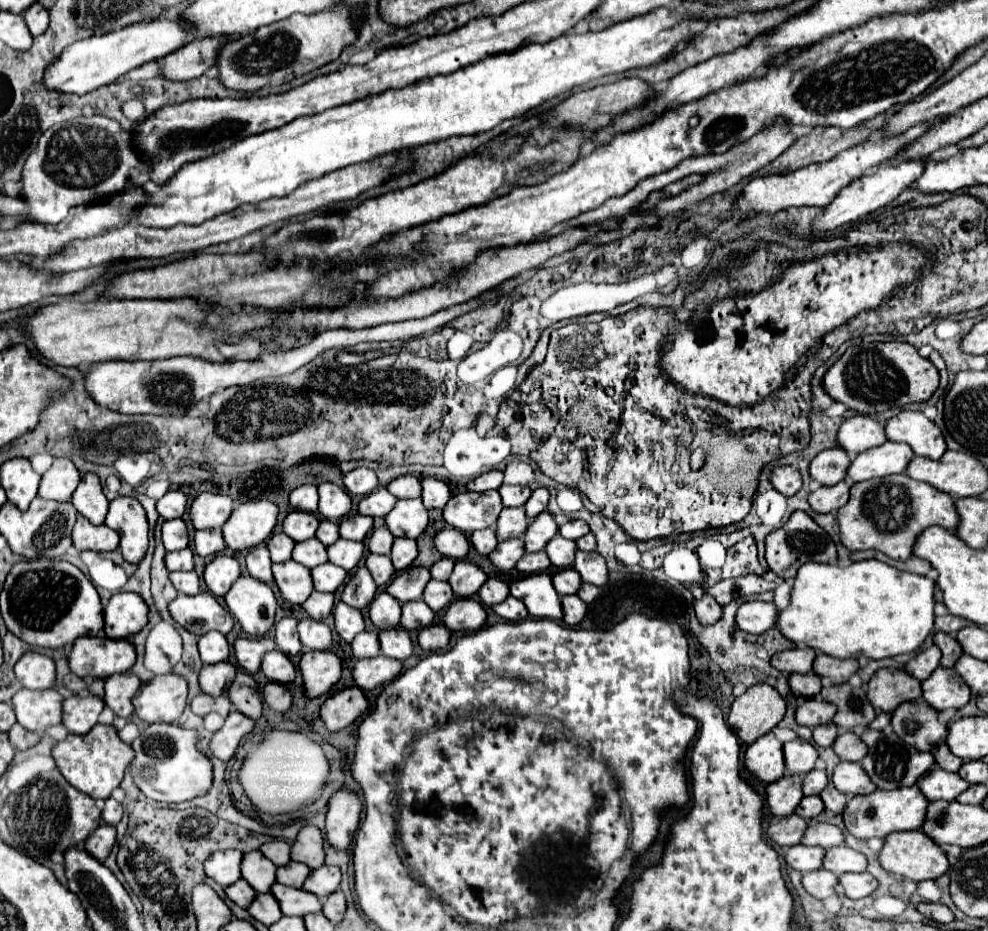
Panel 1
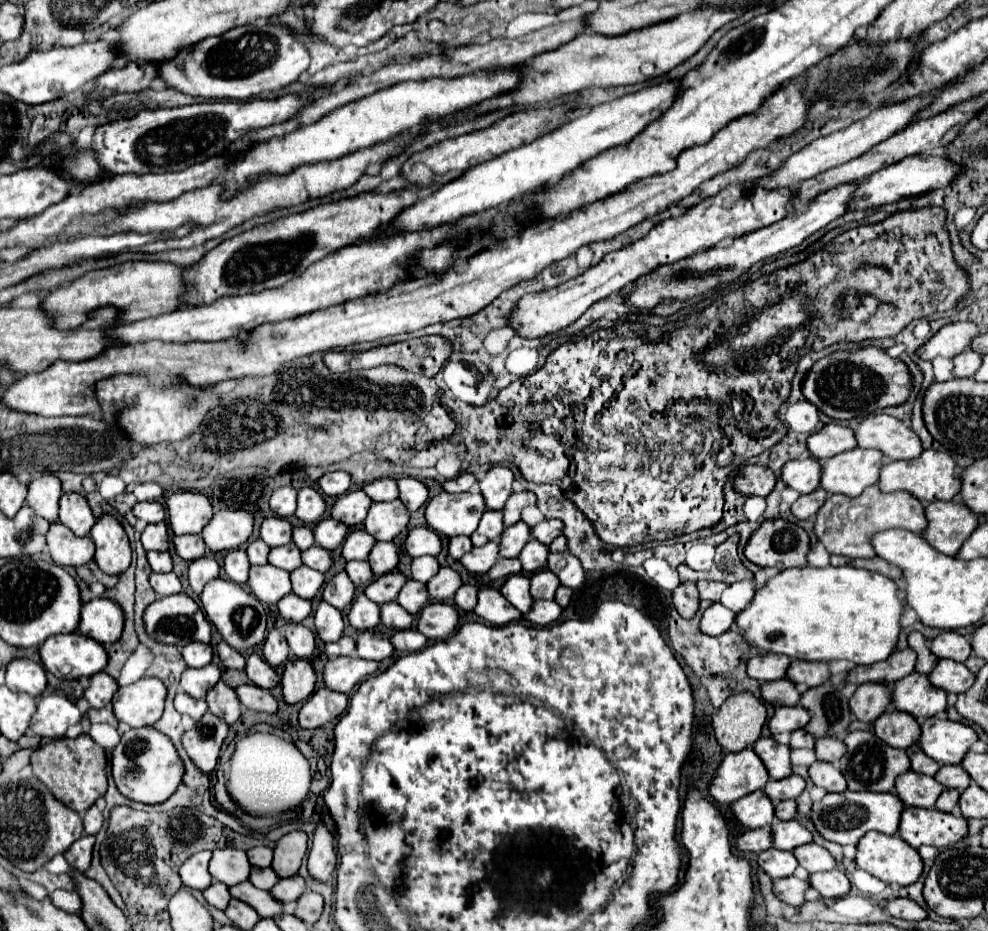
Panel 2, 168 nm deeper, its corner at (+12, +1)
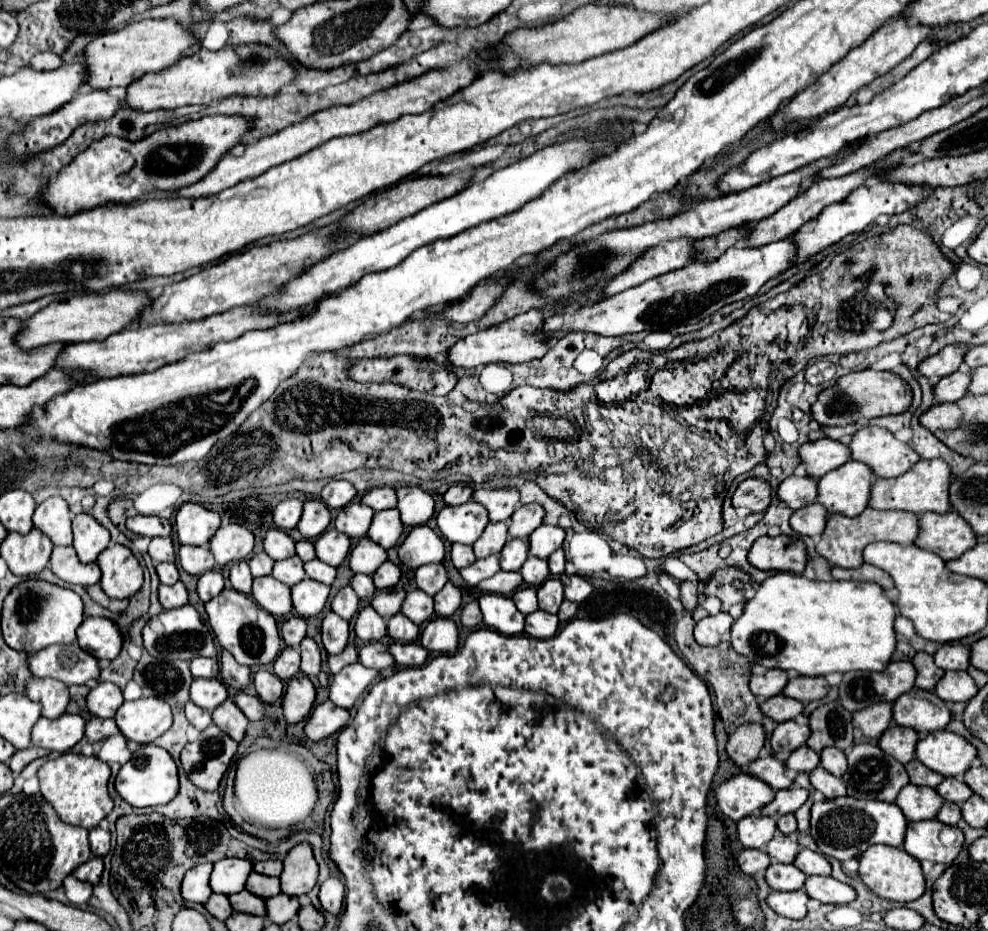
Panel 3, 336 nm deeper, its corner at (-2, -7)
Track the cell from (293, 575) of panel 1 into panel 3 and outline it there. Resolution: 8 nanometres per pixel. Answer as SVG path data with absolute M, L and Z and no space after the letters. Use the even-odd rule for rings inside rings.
M272 576L256 578L252 584L252 598L254 602L264 608L266 612L274 616L284 616L292 612L292 600L290 600L290 588Z

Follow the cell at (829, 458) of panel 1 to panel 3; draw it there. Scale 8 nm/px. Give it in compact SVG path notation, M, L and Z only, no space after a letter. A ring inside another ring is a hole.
M788 476L778 488L776 488L778 500L788 504L792 510L800 510L808 504L816 502L816 480L810 476Z

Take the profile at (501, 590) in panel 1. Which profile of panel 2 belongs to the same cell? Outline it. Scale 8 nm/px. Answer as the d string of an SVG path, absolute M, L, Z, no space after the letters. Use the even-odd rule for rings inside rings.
M464 584L464 586L456 592L456 596L454 596L456 606L458 606L460 610L466 610L466 612L474 610L478 590L480 590L480 588L478 588L478 586L474 586L474 584Z

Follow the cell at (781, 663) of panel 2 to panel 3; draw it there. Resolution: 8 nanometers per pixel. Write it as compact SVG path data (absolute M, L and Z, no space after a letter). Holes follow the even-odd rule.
M768 670L762 676L754 674L750 678L750 690L754 696L764 700L764 698L778 696L782 692L782 688L786 686L786 682L788 682L788 678L786 678L784 670Z

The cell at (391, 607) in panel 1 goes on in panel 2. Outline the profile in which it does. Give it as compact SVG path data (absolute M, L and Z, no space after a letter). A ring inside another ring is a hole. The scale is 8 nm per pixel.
M360 594L352 602L352 610L348 614L348 620L360 632L374 630L380 624L380 606L376 602L368 600L368 596Z

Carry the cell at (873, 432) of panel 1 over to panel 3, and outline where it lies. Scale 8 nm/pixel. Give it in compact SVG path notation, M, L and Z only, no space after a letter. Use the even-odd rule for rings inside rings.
M822 438L816 442L802 444L798 448L800 462L806 466L806 474L812 478L822 478L826 472L842 466L846 460L850 460L850 450L842 442Z

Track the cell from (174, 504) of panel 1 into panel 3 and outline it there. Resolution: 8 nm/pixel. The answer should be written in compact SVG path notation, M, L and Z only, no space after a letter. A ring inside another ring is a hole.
M134 516L126 520L126 528L134 534L140 536L170 536L172 534L172 526L168 520L156 518L156 516Z

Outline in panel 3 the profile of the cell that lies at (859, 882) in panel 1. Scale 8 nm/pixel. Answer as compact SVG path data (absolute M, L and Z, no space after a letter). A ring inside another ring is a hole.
M808 876L804 884L804 892L810 898L822 904L850 904L844 900L854 900L856 892L852 886L834 880L832 876Z

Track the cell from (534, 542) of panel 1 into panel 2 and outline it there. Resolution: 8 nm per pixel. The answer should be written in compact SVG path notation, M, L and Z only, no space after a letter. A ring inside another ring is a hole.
M520 520L514 526L508 526L500 538L500 556L516 558L530 538L532 538L532 530L526 522Z

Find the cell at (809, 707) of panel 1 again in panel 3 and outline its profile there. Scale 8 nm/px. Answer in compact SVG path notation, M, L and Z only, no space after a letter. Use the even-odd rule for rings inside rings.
M794 720L782 722L772 732L770 746L772 746L774 752L786 752L786 754L790 754L796 748L804 746L808 736L810 736L810 728L808 726L798 726Z

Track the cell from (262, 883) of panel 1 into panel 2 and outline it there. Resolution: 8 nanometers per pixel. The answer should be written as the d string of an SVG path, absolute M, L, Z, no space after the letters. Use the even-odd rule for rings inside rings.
M238 848L214 850L214 856L210 860L210 874L214 876L214 880L224 882L226 886L246 882L250 870L252 870L252 864L246 852Z

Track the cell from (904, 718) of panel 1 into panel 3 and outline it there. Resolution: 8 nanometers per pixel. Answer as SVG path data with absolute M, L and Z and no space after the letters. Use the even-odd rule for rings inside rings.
M890 726L878 740L878 746L882 752L894 756L898 762L908 764L914 758L914 748L918 742L918 732L912 728L902 728L902 726Z

